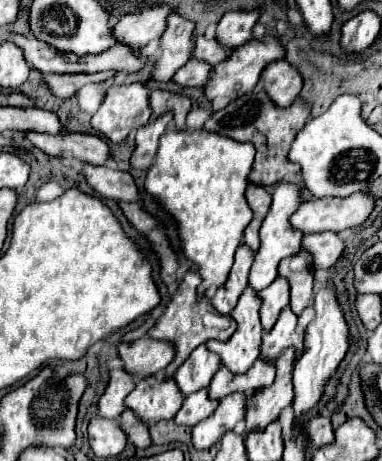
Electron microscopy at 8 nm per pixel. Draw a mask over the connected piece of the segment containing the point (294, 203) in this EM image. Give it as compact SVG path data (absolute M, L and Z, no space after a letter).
M282 183L274 189L274 195L272 195L272 205L260 225L260 247L254 255L254 263L250 267L250 275L248 275L248 287L252 287L254 291L262 291L264 287L268 287L276 277L278 277L278 263L284 259L284 257L290 257L290 255L296 255L300 249L298 249L298 241L302 239L302 233L298 233L296 229L290 229L290 213L294 213L294 209L298 209L298 205L302 203L300 201L300 187L298 185L292 185L292 183Z

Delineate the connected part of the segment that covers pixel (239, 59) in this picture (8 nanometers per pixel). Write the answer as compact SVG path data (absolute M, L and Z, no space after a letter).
M268 35L264 43L262 43L262 41L248 41L246 45L234 49L234 51L228 55L228 59L224 59L222 63L218 63L218 65L212 67L212 73L210 73L210 77L208 77L206 85L204 85L204 95L206 95L206 99L210 99L210 101L212 101L214 97L236 99L236 97L240 97L240 95L246 95L246 93L254 91L254 87L256 87L256 83L258 83L258 79L260 79L262 69L264 69L268 63L276 61L276 59L284 59L282 53L284 53L284 47L282 47L280 41L278 41L276 37L272 37L272 35Z

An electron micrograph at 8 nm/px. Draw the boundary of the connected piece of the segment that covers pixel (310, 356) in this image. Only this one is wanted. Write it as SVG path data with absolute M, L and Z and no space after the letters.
M332 287L320 289L320 293L314 297L314 311L316 311L316 317L306 329L304 351L294 365L294 393L296 393L294 415L296 417L310 411L318 403L318 399L324 393L324 385L334 375L334 371L338 369L340 361L344 359L344 355L348 351L348 325L344 321L342 309L338 307Z

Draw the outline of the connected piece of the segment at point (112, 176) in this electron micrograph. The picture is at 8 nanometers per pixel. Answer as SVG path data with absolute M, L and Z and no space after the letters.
M84 163L82 173L84 173L86 183L108 199L116 199L116 201L138 201L140 199L136 183L128 171Z

